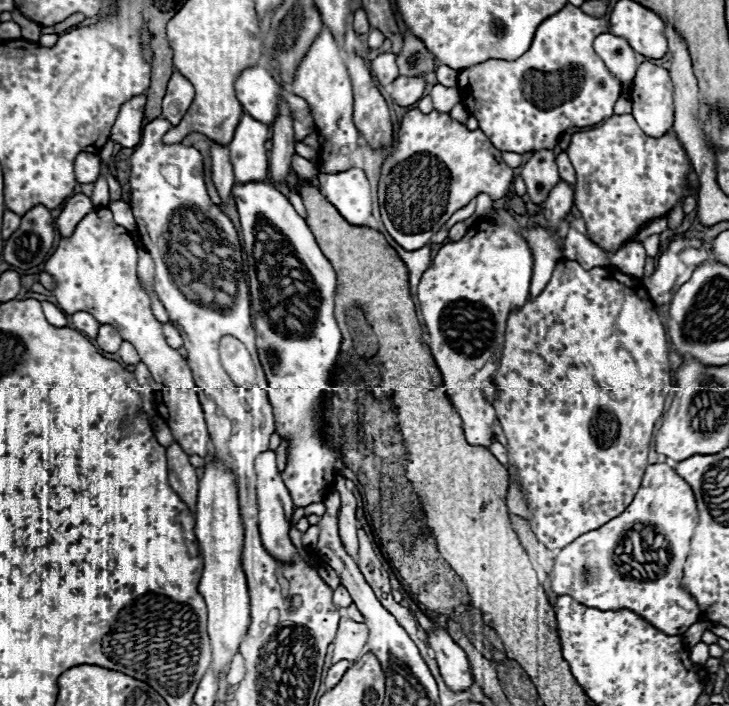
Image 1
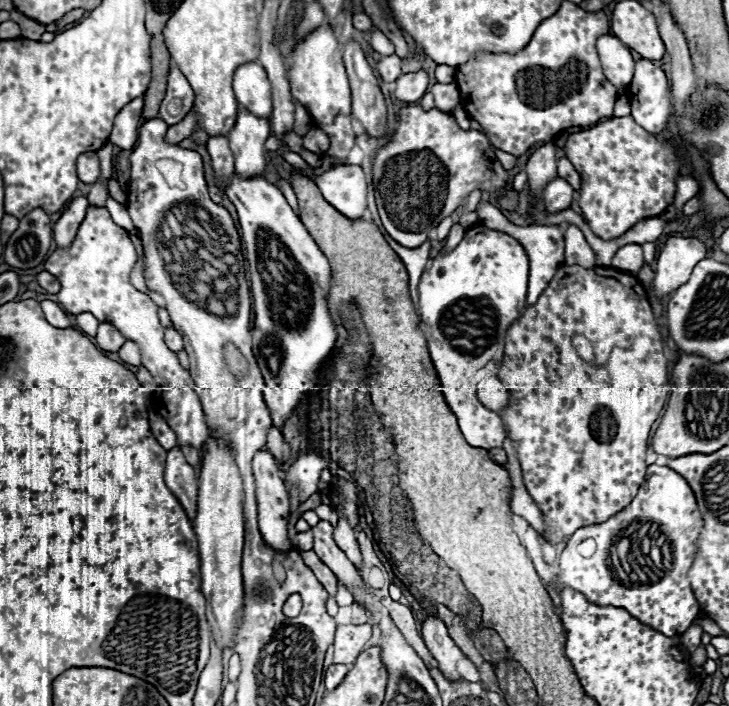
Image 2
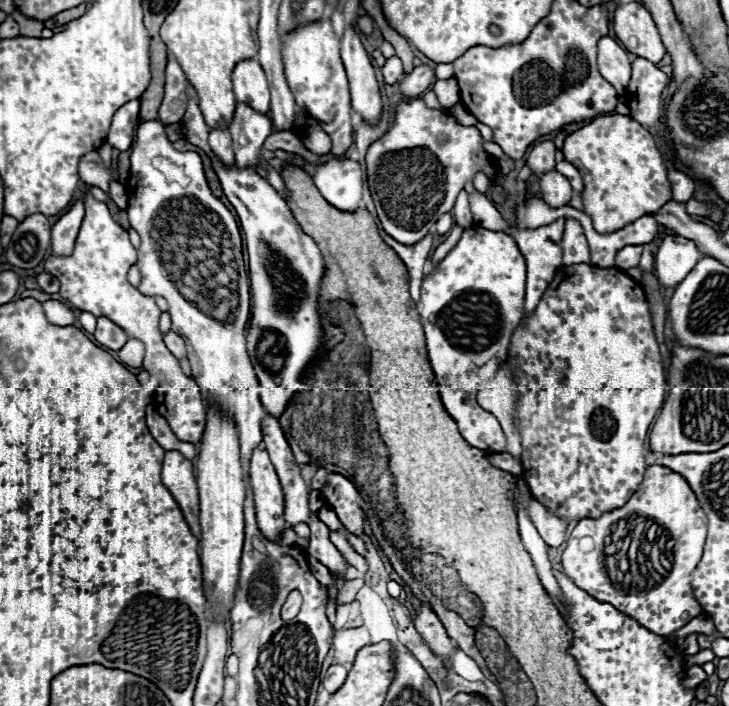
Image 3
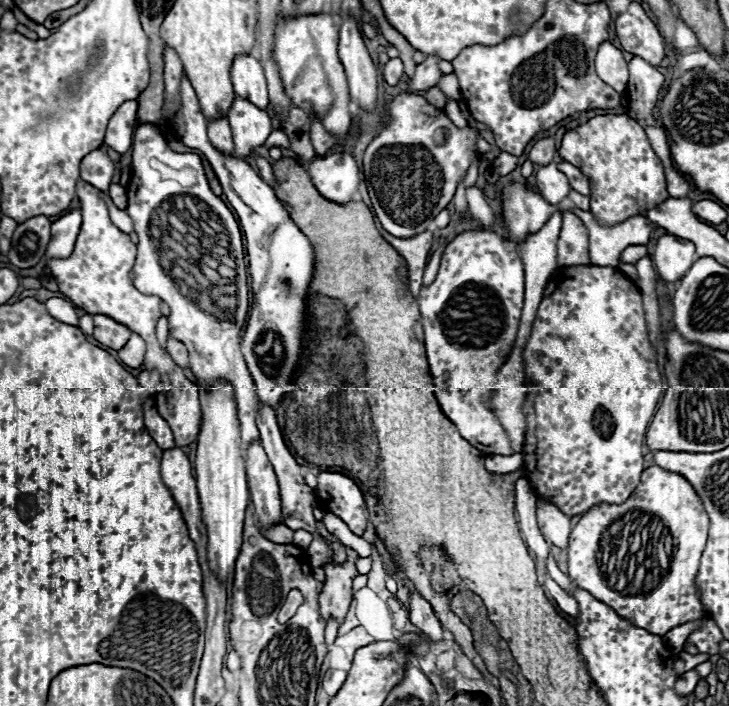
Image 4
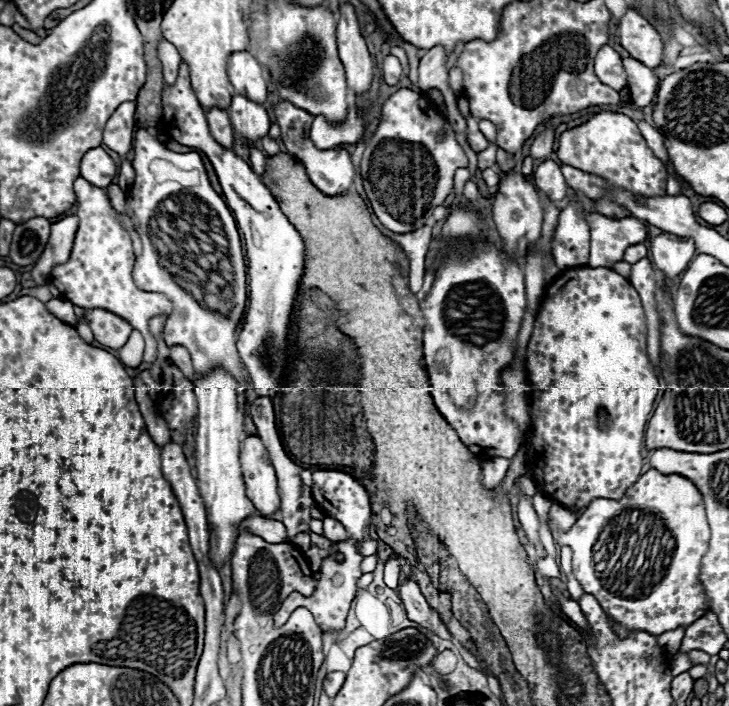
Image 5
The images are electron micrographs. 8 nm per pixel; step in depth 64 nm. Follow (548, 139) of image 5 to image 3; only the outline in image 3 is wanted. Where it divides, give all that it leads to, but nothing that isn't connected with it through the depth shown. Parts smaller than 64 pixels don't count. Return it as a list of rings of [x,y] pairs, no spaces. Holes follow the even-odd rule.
[[[552,140],[538,144],[538,146],[530,152],[530,156],[528,156],[528,166],[530,166],[530,170],[532,170],[532,174],[534,174],[536,178],[540,178],[540,176],[544,176],[546,172],[554,170],[554,164],[556,164],[554,154],[556,154],[556,146],[554,146]]]

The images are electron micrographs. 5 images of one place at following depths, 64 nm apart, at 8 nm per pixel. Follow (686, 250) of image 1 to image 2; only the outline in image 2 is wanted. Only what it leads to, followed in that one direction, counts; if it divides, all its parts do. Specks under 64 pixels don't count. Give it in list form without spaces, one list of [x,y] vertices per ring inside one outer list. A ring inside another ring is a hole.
[[[668,238],[656,260],[656,276],[650,294],[662,300],[664,296],[678,290],[684,282],[688,282],[696,262],[704,260],[706,256],[708,248],[698,238]]]

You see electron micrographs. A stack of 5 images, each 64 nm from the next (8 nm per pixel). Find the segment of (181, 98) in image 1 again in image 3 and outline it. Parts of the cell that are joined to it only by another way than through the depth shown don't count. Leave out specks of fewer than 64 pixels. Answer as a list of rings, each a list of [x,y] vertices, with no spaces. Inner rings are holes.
[[[168,56],[168,66],[166,66],[166,96],[160,106],[160,120],[164,124],[174,124],[180,122],[184,112],[188,108],[188,92],[186,92],[186,78],[184,72],[180,70],[180,64]]]

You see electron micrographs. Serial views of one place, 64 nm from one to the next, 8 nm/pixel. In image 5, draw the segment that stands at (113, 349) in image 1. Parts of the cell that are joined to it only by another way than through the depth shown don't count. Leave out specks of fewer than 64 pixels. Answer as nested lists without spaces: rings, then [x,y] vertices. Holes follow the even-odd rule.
[[[90,310],[88,314],[84,314],[84,318],[100,344],[120,350],[120,346],[128,342],[132,326],[128,326],[128,322],[124,322],[122,318],[116,318],[116,314],[108,310]]]

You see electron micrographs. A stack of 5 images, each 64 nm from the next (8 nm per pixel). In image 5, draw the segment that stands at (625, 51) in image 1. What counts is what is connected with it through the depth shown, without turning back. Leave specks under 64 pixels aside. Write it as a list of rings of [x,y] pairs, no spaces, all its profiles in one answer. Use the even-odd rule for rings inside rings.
[[[602,46],[596,54],[596,76],[610,88],[622,90],[626,86],[626,72],[622,68],[622,58],[612,46]]]

